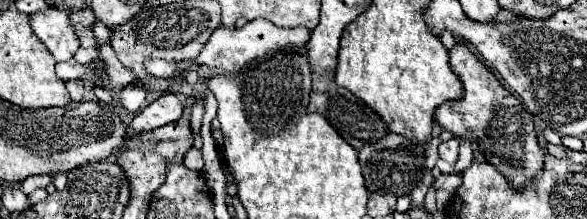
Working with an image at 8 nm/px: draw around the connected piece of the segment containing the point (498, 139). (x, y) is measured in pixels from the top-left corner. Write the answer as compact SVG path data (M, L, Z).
M456 43L450 49L450 65L464 83L464 95L458 101L442 103L434 115L436 121L456 137L478 141L482 151L486 151L486 159L498 165L502 175L506 175L514 187L524 187L524 183L534 179L544 165L544 153L536 141L532 115L522 107L522 101L510 95L494 73L478 61L468 45Z

